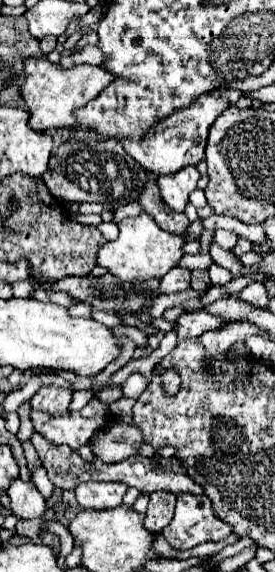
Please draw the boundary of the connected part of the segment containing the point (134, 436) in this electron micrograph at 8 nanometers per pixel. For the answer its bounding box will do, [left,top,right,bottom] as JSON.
[90,419,142,463]

